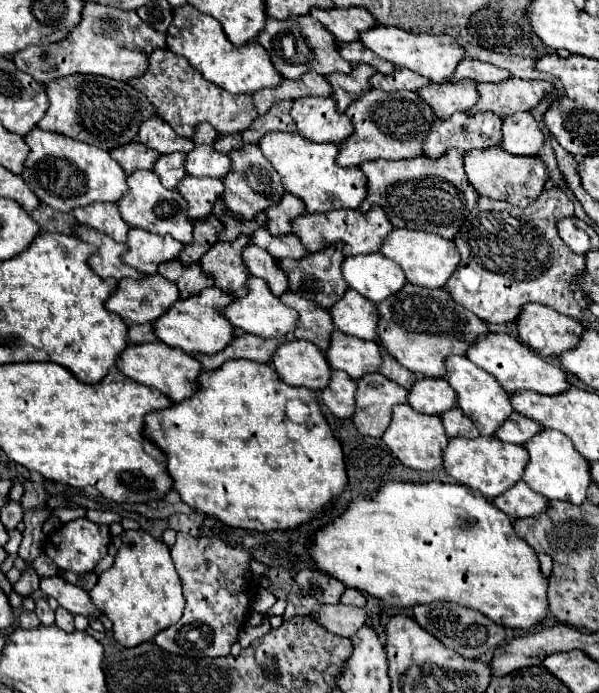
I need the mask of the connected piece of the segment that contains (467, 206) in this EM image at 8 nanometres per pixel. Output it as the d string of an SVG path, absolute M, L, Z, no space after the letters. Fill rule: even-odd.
M454 148L438 160L432 160L428 156L398 162L374 160L360 164L360 170L368 178L368 202L384 208L394 228L434 232L442 238L452 240L460 230L460 224L464 224L468 214L476 208L476 200L480 198L464 172L464 154Z

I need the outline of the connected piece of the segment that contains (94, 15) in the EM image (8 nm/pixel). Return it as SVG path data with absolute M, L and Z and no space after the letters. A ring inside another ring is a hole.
M86 2L82 22L62 42L28 46L14 54L14 64L40 84L48 84L50 80L72 74L96 74L128 82L148 70L148 56L156 48L166 48L166 36L140 20L136 12L122 12L112 6Z

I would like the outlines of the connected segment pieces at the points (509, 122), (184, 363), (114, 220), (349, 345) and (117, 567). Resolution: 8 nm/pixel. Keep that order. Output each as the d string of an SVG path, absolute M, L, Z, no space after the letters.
M520 112L504 118L502 124L502 148L516 156L536 156L544 146L544 134L534 120L532 112Z
M152 342L152 344L134 344L134 346L128 346L118 362L116 362L118 370L122 374L126 374L128 378L144 384L144 386L150 386L150 388L158 388L164 396L168 396L172 402L182 402L186 400L188 396L194 396L194 392L198 392L198 384L196 380L200 378L200 374L204 372L204 368L200 368L200 362L178 350L178 348L172 348L164 342Z
M96 202L96 204L88 204L84 208L76 208L74 212L78 224L86 224L98 232L104 232L108 236L112 236L116 242L126 242L128 238L128 228L130 224L122 220L120 210L116 208L116 204L110 202Z
M336 330L332 334L326 360L332 368L344 370L350 378L360 380L360 376L380 370L382 356L380 356L380 348L376 342L354 338Z
M140 530L120 546L112 568L98 576L90 596L94 604L112 620L114 638L124 648L152 640L156 632L176 624L184 610L182 580L172 564L170 548Z

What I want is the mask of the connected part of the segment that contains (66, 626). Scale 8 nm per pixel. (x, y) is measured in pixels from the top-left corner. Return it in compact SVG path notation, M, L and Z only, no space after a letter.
M58 608L56 610L56 626L62 628L62 630L66 630L66 632L72 632L74 630L74 616L68 610Z

